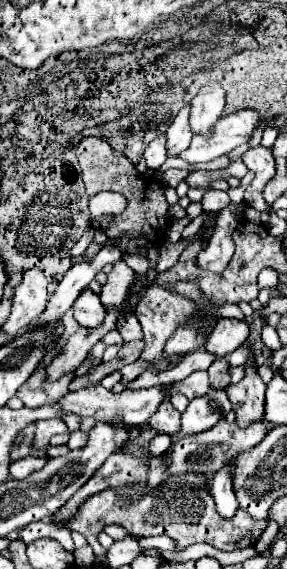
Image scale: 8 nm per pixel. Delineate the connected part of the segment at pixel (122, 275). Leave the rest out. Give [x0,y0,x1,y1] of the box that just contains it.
[100,259,136,307]

